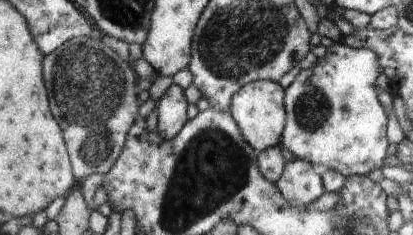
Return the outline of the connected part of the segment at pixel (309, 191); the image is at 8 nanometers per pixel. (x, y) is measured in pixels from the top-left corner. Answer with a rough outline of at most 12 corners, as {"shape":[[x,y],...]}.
{"shape":[[285,163],[275,186],[296,209],[326,192],[313,165]]}

